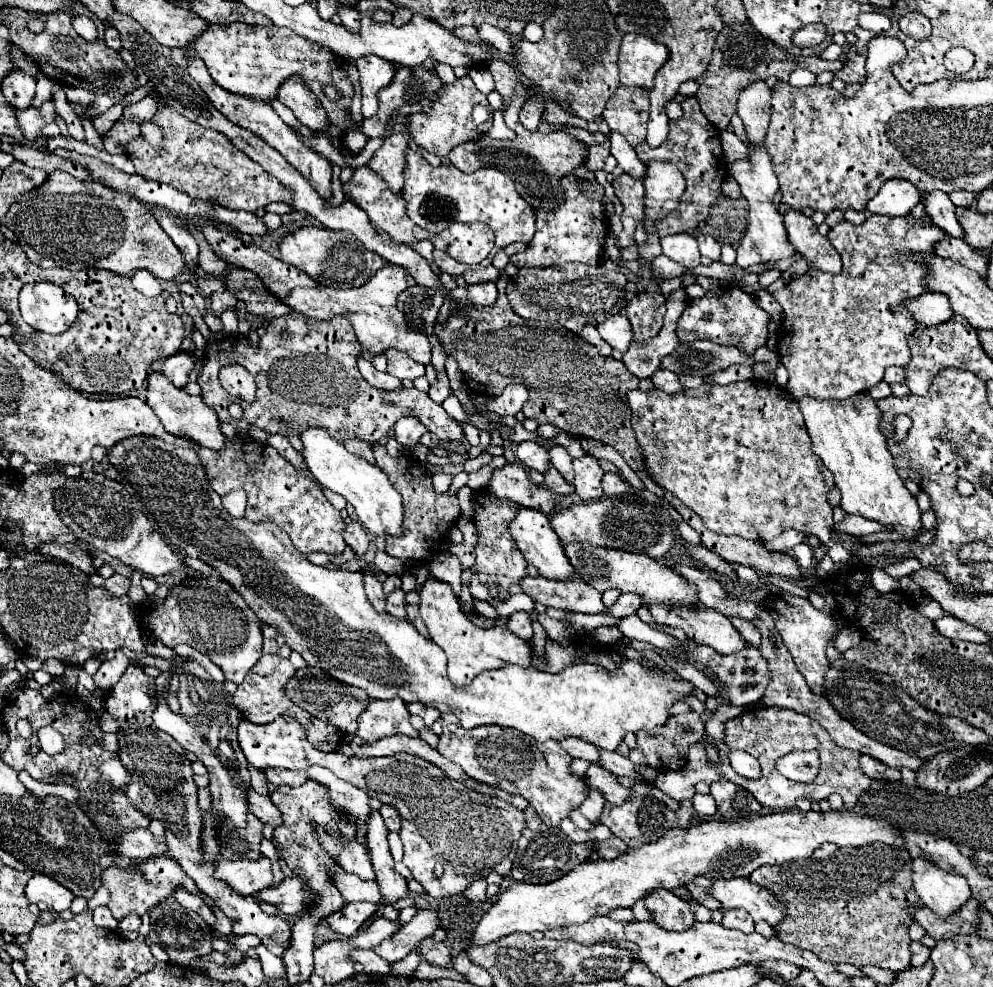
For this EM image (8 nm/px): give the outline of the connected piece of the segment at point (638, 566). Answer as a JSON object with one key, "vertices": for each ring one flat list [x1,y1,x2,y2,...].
{"vertices":[[571,543,565,547,565,555,569,563,575,567,577,575,595,587,599,593,607,589,619,589,621,593,637,593,643,599,643,607,649,607,653,603,661,603,667,609,685,605,685,607,697,607,697,587,683,579,677,571,667,567,665,563,657,559,649,559,647,555,617,551,617,549,605,549,605,547,593,547,589,543]]}

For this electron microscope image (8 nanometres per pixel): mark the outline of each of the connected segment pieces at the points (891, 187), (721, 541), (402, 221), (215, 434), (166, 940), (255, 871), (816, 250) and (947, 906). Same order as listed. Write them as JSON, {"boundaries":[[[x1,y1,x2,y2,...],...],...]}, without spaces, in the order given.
{"boundaries":[[[891,179,883,183,879,193,867,203,867,211,873,215,903,217,907,215,921,199,919,189,905,179]],[[667,493,667,499,669,499,669,501,673,501,673,507,679,511,679,515,683,517,683,521,685,521,687,525,691,525,691,527,693,527,693,529,701,535,703,545,705,545,709,551,713,551,713,553,721,555,725,561,729,561,729,563,739,563,739,565,747,565,747,567,757,569,757,571,763,571,763,573,767,573,767,575,779,575,779,577,793,579,793,581,803,579,803,573,801,573,801,569,799,569,797,561,791,557,791,553,765,551,765,547,763,547,763,543,761,543,761,541,747,541,747,539,741,539,741,537,735,537,735,535,733,535,733,537,727,537,727,535,713,533,713,531,709,531,709,529,703,525,701,517,699,517,697,513,689,511,689,507,685,507,685,505,683,505,677,497,669,497,669,493]],[[365,165,359,167,359,169,353,173,353,179,343,187,343,191,345,191,349,197,353,197,353,203,355,203,357,207,361,207,361,209,369,215,373,227,387,231,389,237,391,237,395,243,413,245,413,243,417,243,417,241,429,239,429,233,423,231,419,225,411,223,411,219,407,217,407,213,405,213,405,201,403,201,403,197,401,197,401,193,399,193,399,195,395,195,395,193,391,195,387,183,385,183,383,179,379,179,379,175,377,175,375,171,371,171,369,167,365,167]],[[157,371,149,373,147,377,147,405,155,411,155,415,159,417,159,421,169,433,177,437,189,437,195,443,201,443,203,447,209,447,213,451,219,451,221,447,225,447,225,439,219,429,219,419,215,411,207,407,207,403,203,403,201,397,193,397,185,393,185,389,175,387,165,375]],[[165,899,163,903,157,903,149,911,149,917,151,917,151,931,149,931,151,943,161,945,169,953,169,957,175,965,189,965,191,959,209,955,213,951,211,949,211,941,213,941,211,927,207,927,207,923,203,919,197,919,199,915,187,911,185,907,179,907,179,903]],[[265,857,257,861,219,859,215,865,215,879,227,883,235,893,247,897,247,895,257,895,261,889,269,887,273,881,273,873,271,873,271,863]],[[789,209,785,213,785,229,789,233,791,245,801,253,801,257,809,263,809,267,837,275,841,271,841,257,835,247,823,237,815,223,805,217,801,211]],[[925,859,913,861,913,887,923,905,943,919,959,911,959,907,971,897,969,885,963,877,943,871]]]}

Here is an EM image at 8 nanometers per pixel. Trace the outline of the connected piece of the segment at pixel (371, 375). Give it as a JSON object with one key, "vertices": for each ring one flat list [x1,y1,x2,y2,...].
{"vertices":[[359,357,359,363,357,363,361,375,369,381,369,385,377,387,377,389,401,389,401,381,395,379,393,375,389,373,379,373,371,361,367,361,365,357]]}

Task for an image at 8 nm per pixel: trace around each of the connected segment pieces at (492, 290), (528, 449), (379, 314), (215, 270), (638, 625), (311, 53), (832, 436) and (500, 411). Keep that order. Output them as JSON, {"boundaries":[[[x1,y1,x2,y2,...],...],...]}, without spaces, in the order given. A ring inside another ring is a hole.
{"boundaries":[[[479,283,479,285,469,285,467,287,469,303,477,307,491,307,497,299,497,287,495,283]],[[523,441,515,447,515,457,529,469,545,473,549,467,549,451,533,441]],[[387,265,379,269,365,285,357,289,339,291,339,289,327,289,327,287,321,287,321,289,319,287,313,287,313,289,295,287,285,299,279,299,279,301,291,307,293,311,305,315,307,319,315,319,315,321,327,321,337,315,345,317,353,325,355,337,359,339,363,349,369,351,371,355,385,353,387,349,393,347,393,349,405,351,409,357,413,357,415,361,423,365,431,365,431,347,429,347,427,335,407,327,405,315,397,309,397,295,403,289,407,289,407,277,409,277,407,269,397,267,397,265]],[[193,225,189,227,189,233,195,237,195,241,197,241,197,245,199,245,199,265,201,265,201,269,205,269,205,271,207,271,209,275,213,275,213,277,223,275,225,269,227,269,227,263,221,261,221,259,211,251,209,243,205,241,205,237,203,237]],[[631,615,631,617,621,619,617,627,619,627,619,631,621,631,627,639,639,639,639,641,651,643,653,647,659,647,659,649,675,647,673,637,669,637,667,633,663,633,663,631,659,631,659,629,653,629,651,625,643,623,637,615]],[[211,23,195,45,195,51,207,65,209,75,225,91,271,103,277,99,281,83,289,77,299,75,317,95,323,109,327,111,327,117,339,129,339,133,361,129,361,123,351,121,351,97,355,95,355,89,347,75,347,59,339,59,339,55,327,51,327,47,319,47,319,43,303,39,293,31,287,31,287,27,251,27,245,23],[323,83,333,83,343,93,343,99,331,103,321,91]],[[853,395,843,401,817,401,803,397,799,401,809,431,813,451,825,467,835,475,835,485,841,489,841,509,849,515,859,515,891,527,905,541,915,541,921,535,921,511,915,497,905,489,897,475,893,457,879,429,881,411,871,395]],[[507,385,501,395,489,397,489,399,485,401,485,407,487,407,491,413,499,415,499,417,517,415,517,413,521,411,523,403,527,401,527,397,529,397,529,393,527,393,527,389,525,389,523,385]]]}

